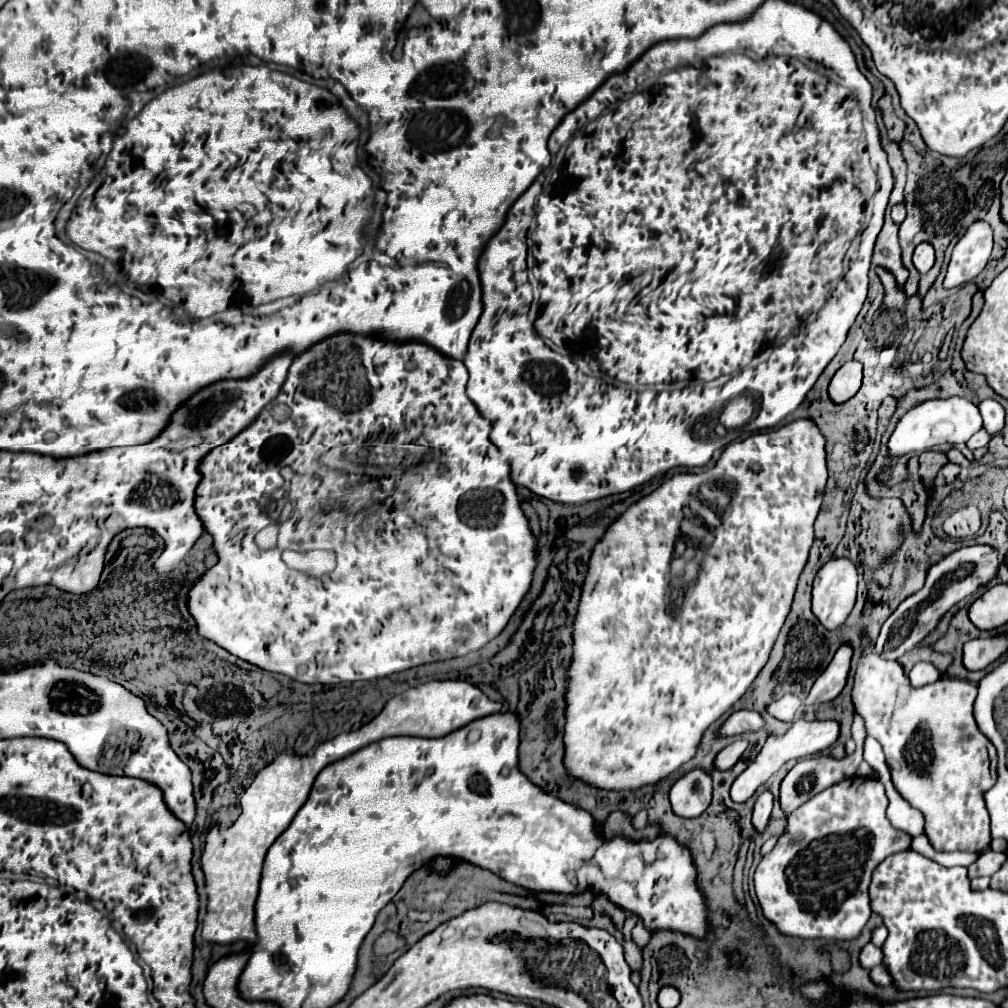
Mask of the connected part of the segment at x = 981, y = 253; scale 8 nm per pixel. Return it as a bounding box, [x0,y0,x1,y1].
[944,220,992,288]

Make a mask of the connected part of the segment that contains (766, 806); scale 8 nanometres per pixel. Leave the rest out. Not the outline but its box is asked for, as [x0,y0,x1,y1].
[752,792,772,832]

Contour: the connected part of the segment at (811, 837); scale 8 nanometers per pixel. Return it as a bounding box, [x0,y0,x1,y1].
[754,776,912,940]

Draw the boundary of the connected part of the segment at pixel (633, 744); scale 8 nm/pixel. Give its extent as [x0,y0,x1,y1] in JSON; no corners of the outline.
[564,418,828,792]

